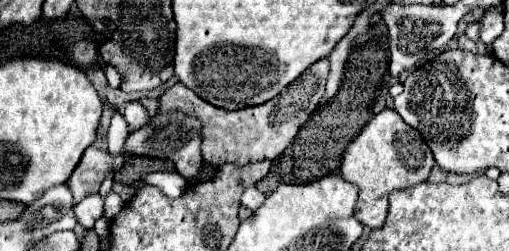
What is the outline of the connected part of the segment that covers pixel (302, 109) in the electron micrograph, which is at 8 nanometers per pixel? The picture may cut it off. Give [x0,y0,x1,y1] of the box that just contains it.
[159,59,329,167]

